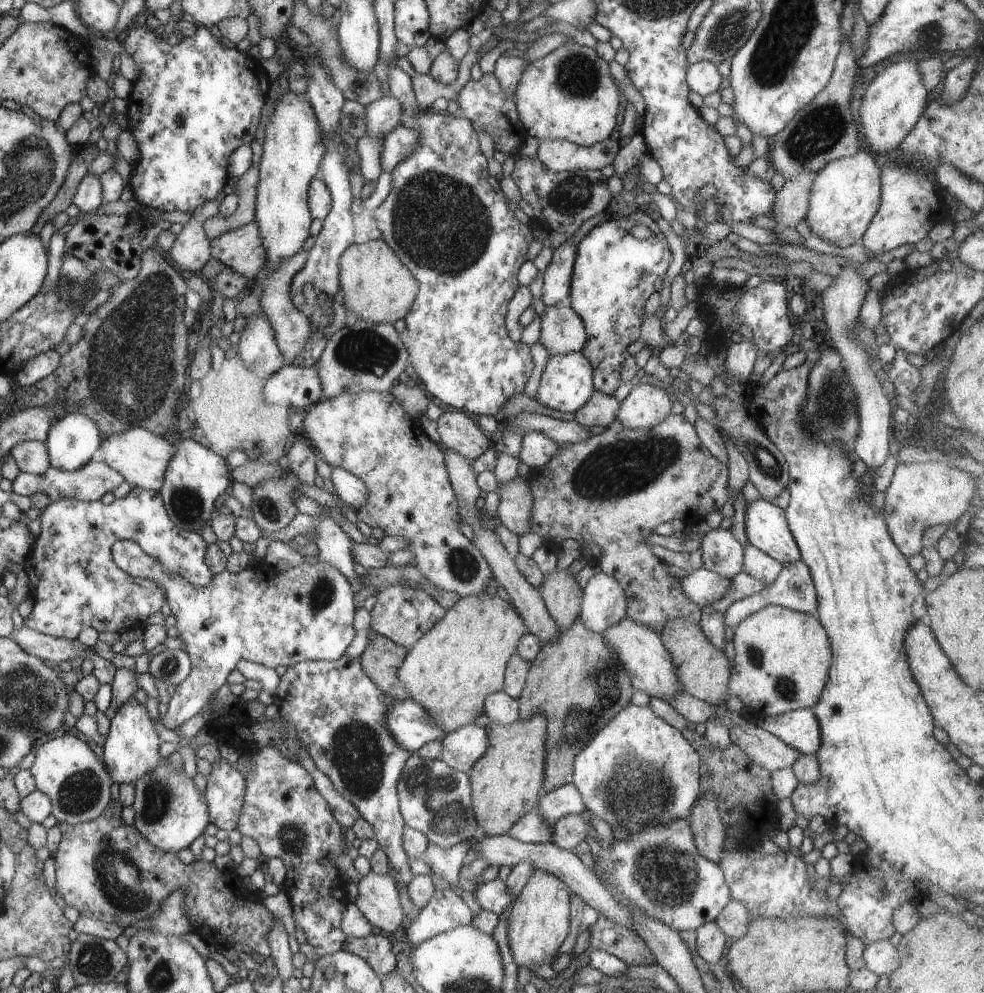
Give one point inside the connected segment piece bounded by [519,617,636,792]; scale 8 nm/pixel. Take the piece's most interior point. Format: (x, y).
(578, 684)

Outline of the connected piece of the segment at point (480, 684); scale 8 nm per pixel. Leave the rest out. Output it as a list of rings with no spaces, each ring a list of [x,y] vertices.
[[[484,590],[476,596],[461,597],[452,608],[446,610],[444,618],[408,651],[396,676],[400,684],[406,688],[410,699],[422,704],[430,718],[450,733],[484,717],[488,694],[503,691],[508,660],[512,658],[512,654],[517,653],[518,644],[526,634],[530,632],[516,608],[512,606],[512,602],[500,598],[497,592],[490,596],[488,590]]]

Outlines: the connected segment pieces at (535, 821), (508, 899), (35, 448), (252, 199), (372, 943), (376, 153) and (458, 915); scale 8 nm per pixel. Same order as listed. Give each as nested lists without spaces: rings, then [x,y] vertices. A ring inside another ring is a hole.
[[[535,809],[529,814],[518,818],[508,836],[510,838],[516,838],[520,842],[532,843],[532,844],[552,844],[554,838],[552,838],[552,824],[544,822],[542,814]]]
[[[500,878],[490,882],[478,883],[473,896],[482,910],[492,911],[498,915],[501,915],[504,910],[509,910],[516,900],[516,898],[512,898],[504,880],[500,880]]]
[[[20,442],[10,450],[9,454],[12,455],[21,472],[40,475],[51,467],[46,446],[42,442]]]
[[[254,161],[253,166],[238,178],[234,194],[238,196],[238,209],[230,218],[219,217],[219,231],[212,232],[212,222],[205,220],[204,232],[209,240],[214,240],[218,236],[222,236],[228,230],[238,228],[238,226],[246,226],[254,221],[256,216],[255,204],[257,198],[258,185],[258,162]]]
[[[372,932],[366,938],[346,938],[343,949],[350,954],[360,956],[362,960],[366,960],[372,970],[376,970],[376,974],[390,974],[392,970],[397,970],[397,955],[393,950],[393,942],[383,932],[375,934]]]
[[[368,134],[358,139],[356,151],[360,156],[361,173],[364,177],[364,183],[377,184],[382,171],[382,146],[384,146],[384,138],[370,138]]]
[[[450,888],[435,891],[420,914],[405,931],[410,946],[416,948],[434,938],[449,932],[458,926],[471,925],[475,918],[470,906]]]

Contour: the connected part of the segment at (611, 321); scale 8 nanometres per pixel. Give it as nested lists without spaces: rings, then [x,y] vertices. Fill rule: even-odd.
[[[630,212],[620,220],[609,220],[594,225],[592,230],[585,229],[576,241],[576,259],[574,260],[571,277],[571,288],[568,303],[571,308],[582,318],[586,326],[587,342],[582,348],[582,354],[588,358],[593,369],[594,389],[613,396],[621,381],[621,370],[628,358],[628,346],[641,336],[641,325],[644,320],[644,308],[647,300],[654,292],[659,292],[669,264],[672,262],[672,252],[668,240],[659,229],[657,216],[649,212]],[[644,224],[650,228],[650,236],[640,240],[632,234],[632,228]]]

